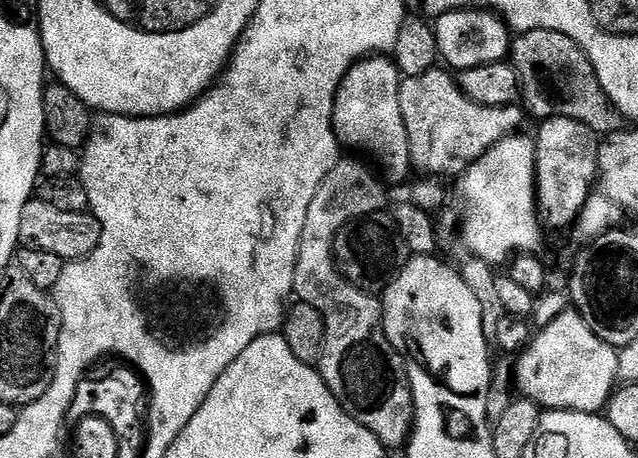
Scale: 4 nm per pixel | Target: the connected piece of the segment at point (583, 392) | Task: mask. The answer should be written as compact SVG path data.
M567 310L547 328L538 328L526 351L521 353L517 359L519 360L516 362L517 391L522 391L519 393L525 399L536 402L543 410L601 413L619 383L618 354L619 349L601 340L592 330L592 326L588 326L588 322L584 322L584 318L579 312Z

